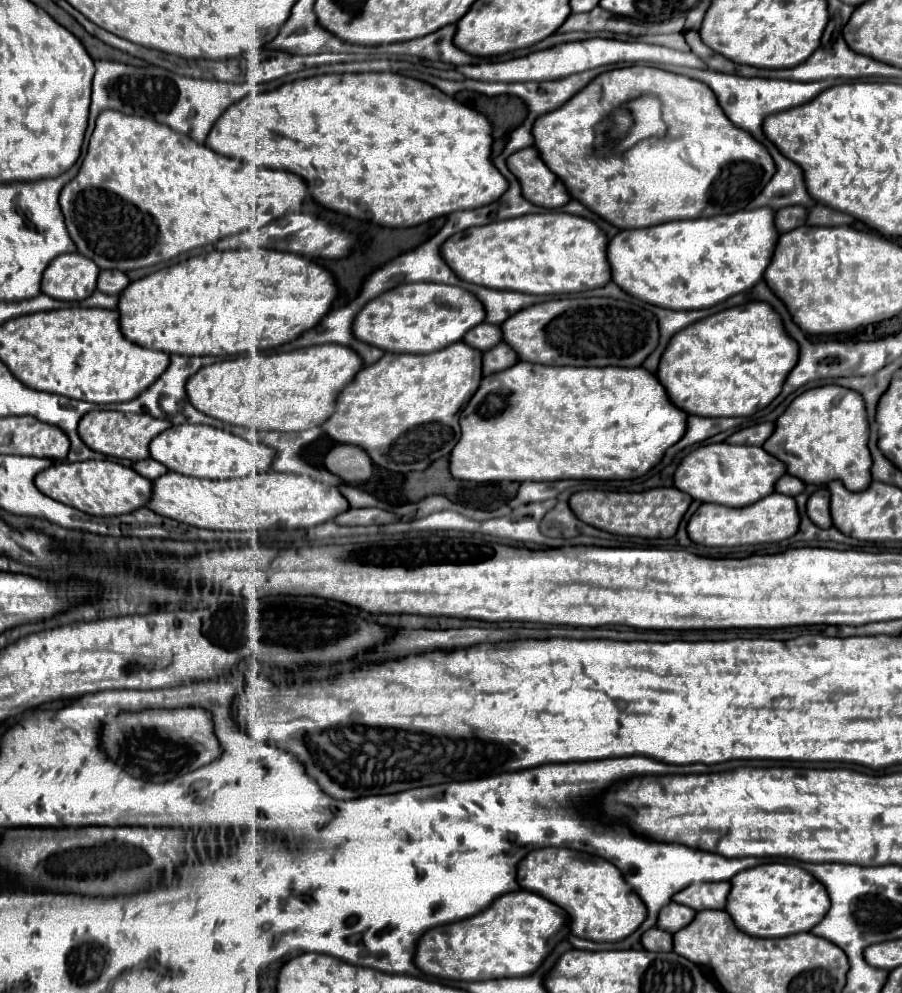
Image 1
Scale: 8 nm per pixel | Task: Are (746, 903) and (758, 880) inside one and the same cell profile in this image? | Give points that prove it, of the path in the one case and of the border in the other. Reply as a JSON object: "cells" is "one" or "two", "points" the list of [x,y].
{"cells":"one","points":[[752,892]]}

